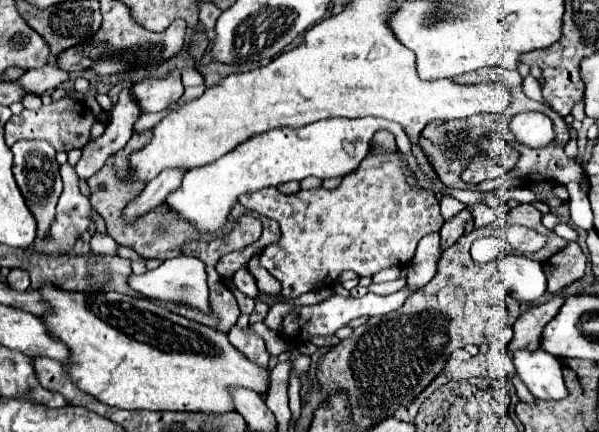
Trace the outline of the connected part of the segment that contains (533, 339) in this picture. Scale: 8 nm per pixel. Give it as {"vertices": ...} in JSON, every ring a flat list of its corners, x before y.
{"vertices":[[556,295,542,305,530,307,524,311,514,323,514,339,508,349,538,349,540,347,540,333,548,321,556,317,560,307,564,305,564,297]]}

